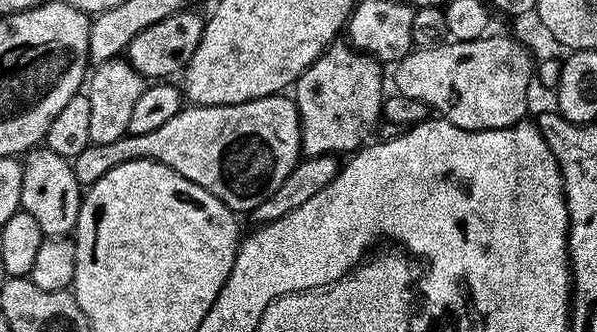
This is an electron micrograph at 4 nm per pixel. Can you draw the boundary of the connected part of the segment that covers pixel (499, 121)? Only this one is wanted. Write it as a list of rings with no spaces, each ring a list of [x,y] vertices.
[[[487,34],[480,40],[456,40],[442,44],[438,48],[411,50],[403,60],[397,61],[394,84],[397,95],[416,98],[431,109],[434,108],[443,120],[451,120],[464,130],[496,130],[517,124],[527,115],[526,95],[530,92],[530,80],[535,79],[536,64],[530,61],[530,52],[522,44],[517,44],[510,36]]]

